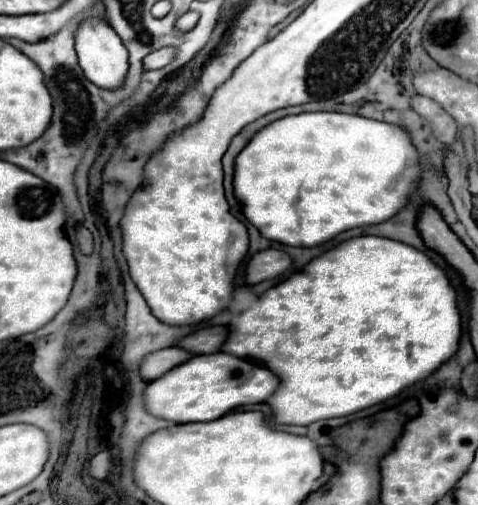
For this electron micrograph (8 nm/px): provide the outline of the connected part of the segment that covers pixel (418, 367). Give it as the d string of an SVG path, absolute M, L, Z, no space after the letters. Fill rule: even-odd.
M359 236L353 240L347 240L345 244L339 244L337 248L325 252L323 256L315 258L309 262L301 272L289 276L287 280L279 282L277 286L269 288L255 304L251 304L243 314L237 316L237 320L231 324L231 334L229 340L225 342L223 350L239 356L239 358L253 358L271 372L275 372L281 378L279 392L275 392L267 402L275 412L275 420L279 424L299 424L299 426L309 426L317 420L327 420L327 418L341 418L355 414L359 410L371 408L375 404L387 402L391 398L397 398L403 390L415 386L417 382L423 382L429 378L435 370L439 370L449 358L453 358L459 350L459 338L461 338L461 314L457 310L457 290L451 286L447 274L421 250L389 240L389 238L379 238L379 236Z

